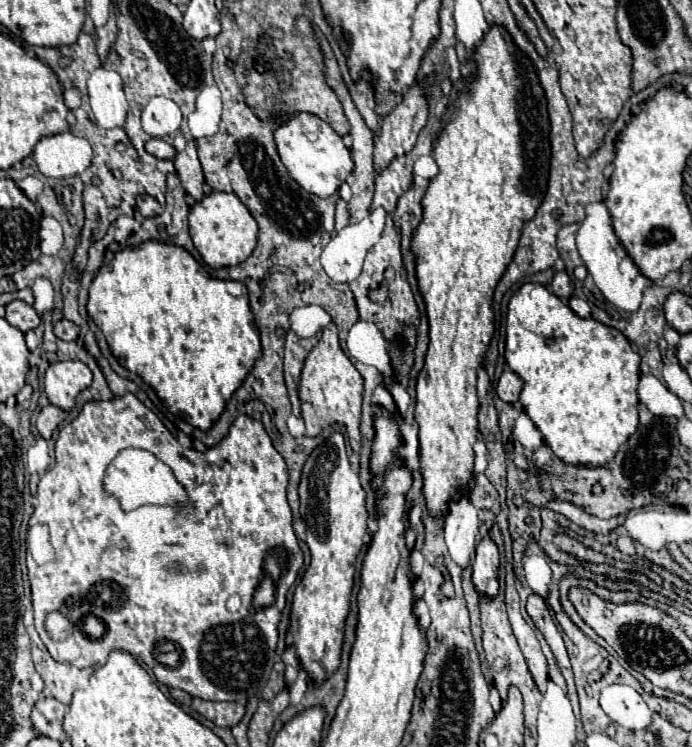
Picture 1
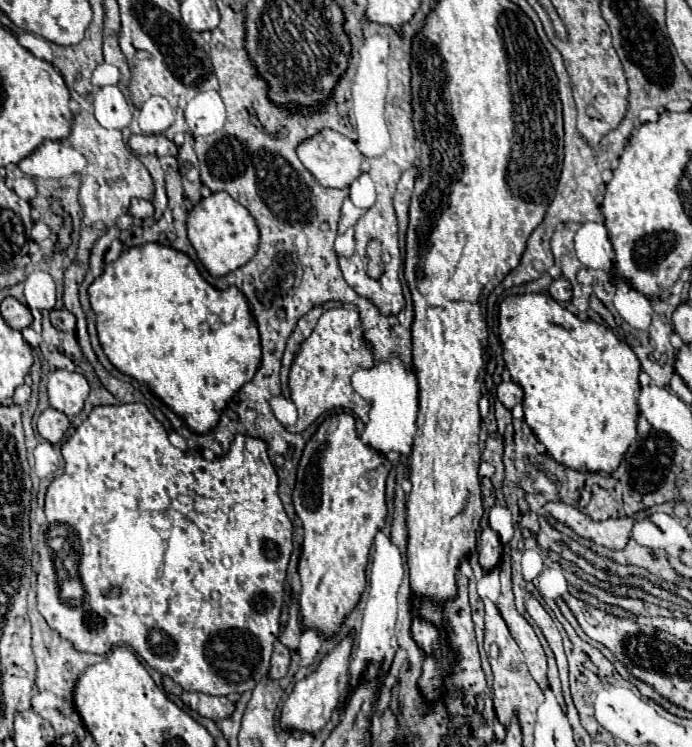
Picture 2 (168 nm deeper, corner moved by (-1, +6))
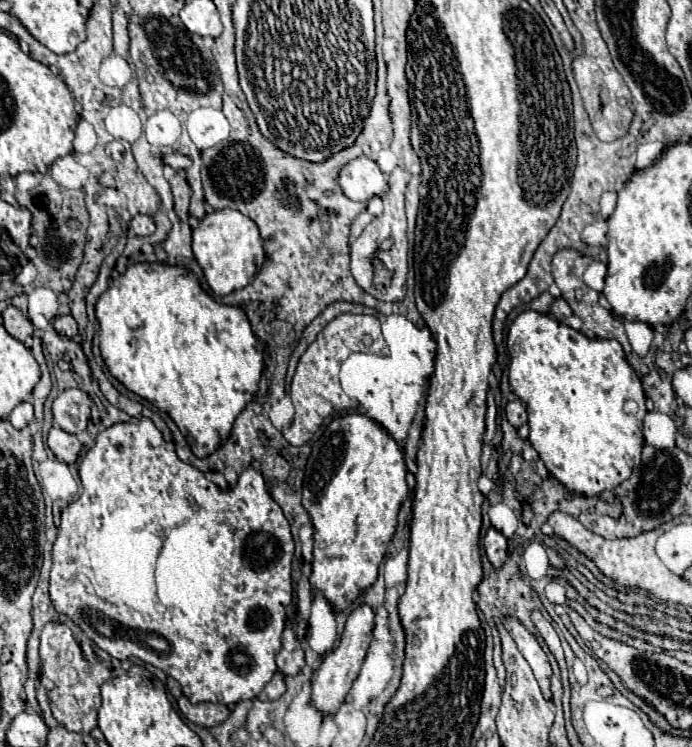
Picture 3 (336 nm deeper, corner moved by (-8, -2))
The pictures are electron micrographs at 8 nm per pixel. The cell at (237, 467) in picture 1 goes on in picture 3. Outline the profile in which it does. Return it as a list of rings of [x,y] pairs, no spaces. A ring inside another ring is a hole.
[[[143,417],[139,419],[139,423],[115,423],[109,429],[101,431],[95,439],[95,445],[85,453],[79,465],[79,477],[83,483],[83,493],[77,501],[69,503],[61,511],[61,525],[57,531],[57,539],[53,543],[53,567],[51,567],[49,595],[51,595],[51,603],[55,611],[61,615],[67,615],[85,633],[85,637],[89,637],[99,649],[103,649],[111,657],[119,661],[127,657],[137,657],[161,669],[165,675],[173,677],[175,681],[179,681],[179,685],[183,687],[183,695],[189,697],[191,703],[209,701],[209,703],[231,705],[243,699],[255,699],[263,691],[263,687],[271,681],[271,677],[277,673],[275,655],[281,649],[285,609],[289,607],[293,599],[291,559],[293,559],[293,549],[295,549],[291,525],[287,517],[283,515],[283,509],[279,509],[279,505],[271,497],[263,475],[251,465],[241,473],[237,485],[219,489],[197,467],[183,463],[175,451],[169,451],[161,431],[153,425],[151,419]],[[145,633],[157,633],[165,637],[169,643],[169,651],[157,653],[151,647],[147,647],[141,639]]]

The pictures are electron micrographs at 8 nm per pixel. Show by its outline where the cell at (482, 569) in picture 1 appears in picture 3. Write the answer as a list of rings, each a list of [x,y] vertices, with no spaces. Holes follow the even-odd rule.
[[[489,529],[485,539],[483,539],[483,545],[485,545],[485,553],[491,561],[491,565],[495,569],[499,569],[507,557],[507,539],[497,531],[497,529]]]

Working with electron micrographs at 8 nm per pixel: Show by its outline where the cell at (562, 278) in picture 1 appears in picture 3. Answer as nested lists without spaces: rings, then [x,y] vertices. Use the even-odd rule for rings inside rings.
[[[559,297],[559,299],[553,301],[551,313],[553,313],[553,317],[559,319],[559,321],[565,321],[565,319],[569,319],[569,317],[573,315],[573,313],[571,313],[571,307],[567,305],[567,301],[563,301],[563,297]]]

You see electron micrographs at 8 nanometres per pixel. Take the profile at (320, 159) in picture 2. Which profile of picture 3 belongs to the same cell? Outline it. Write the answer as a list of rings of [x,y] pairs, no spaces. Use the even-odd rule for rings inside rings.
[[[355,157],[339,169],[337,175],[341,191],[353,201],[367,201],[387,191],[387,181],[375,161],[367,157]]]

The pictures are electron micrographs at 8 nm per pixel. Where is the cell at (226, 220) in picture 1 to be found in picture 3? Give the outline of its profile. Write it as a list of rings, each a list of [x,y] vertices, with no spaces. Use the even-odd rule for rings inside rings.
[[[217,209],[205,215],[199,227],[193,229],[193,253],[197,263],[203,267],[209,287],[217,295],[229,295],[231,291],[249,285],[265,261],[257,225],[237,209]]]

